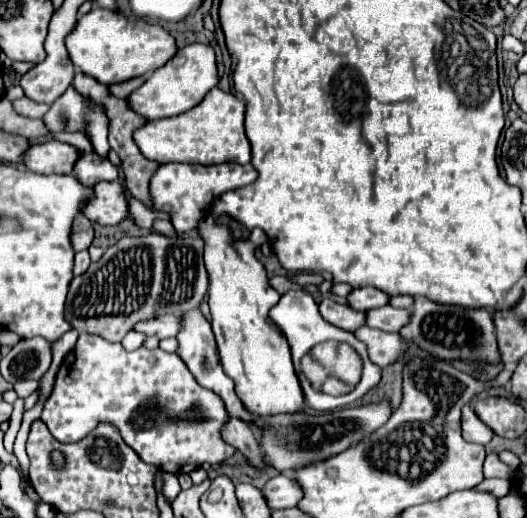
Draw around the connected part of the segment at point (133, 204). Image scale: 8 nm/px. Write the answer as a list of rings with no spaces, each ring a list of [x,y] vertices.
[[[128,197],[128,201],[130,201],[130,217],[132,217],[132,219],[142,227],[142,229],[150,229],[154,219],[169,218],[167,213],[148,209],[146,205],[142,205],[142,203],[140,203],[138,199],[134,199],[134,197]]]

